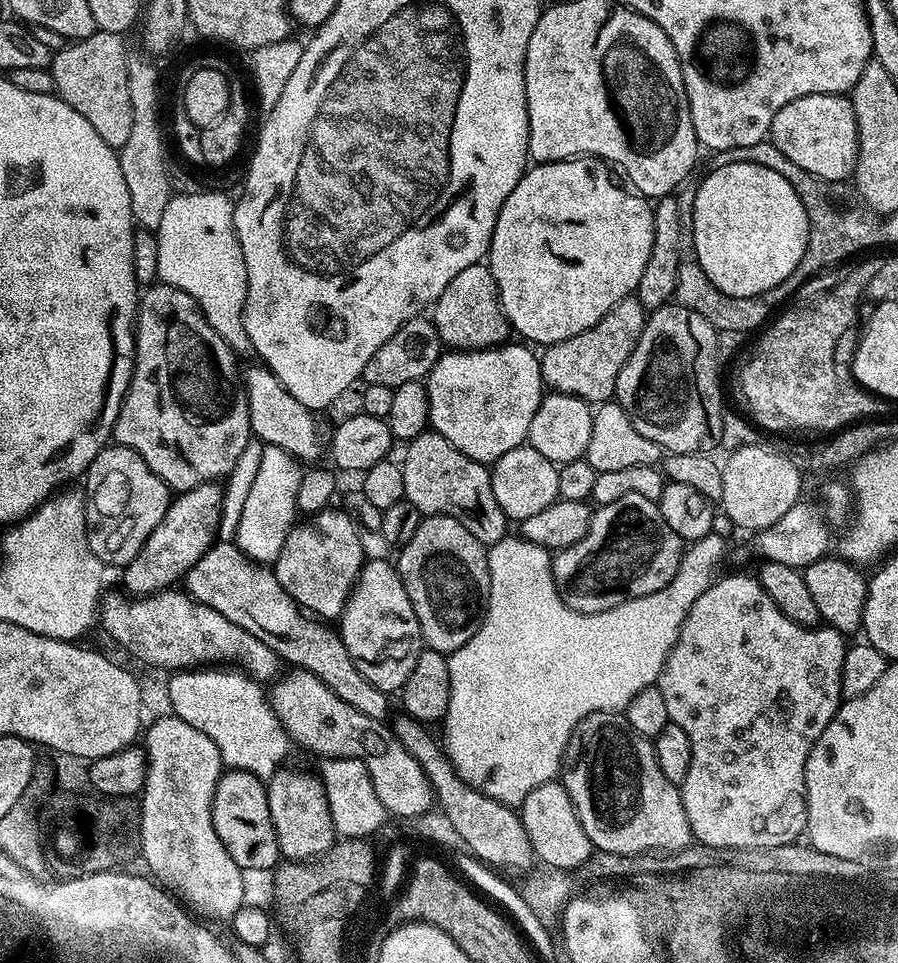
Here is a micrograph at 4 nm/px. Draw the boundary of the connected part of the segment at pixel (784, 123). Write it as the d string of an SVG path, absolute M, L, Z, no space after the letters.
M810 94L786 102L786 106L774 114L770 140L795 165L802 166L810 174L828 180L847 181L855 173L858 122L847 95Z

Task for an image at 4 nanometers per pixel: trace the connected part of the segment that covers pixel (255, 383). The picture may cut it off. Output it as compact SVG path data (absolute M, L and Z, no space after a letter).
M256 362L252 369L242 376L244 389L248 392L248 409L250 410L250 426L252 435L259 443L278 446L301 462L316 462L320 456L320 440L316 437L316 420L313 413L290 390L282 386L282 382L274 373L265 368L263 363Z

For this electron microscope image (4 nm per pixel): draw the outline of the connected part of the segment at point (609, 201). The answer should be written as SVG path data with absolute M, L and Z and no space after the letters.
M596 158L552 160L549 164L537 163L532 167L521 175L518 186L514 186L510 190L510 194L502 202L502 210L496 214L494 234L488 241L486 263L488 269L494 274L494 282L498 286L500 309L508 319L509 329L515 335L517 332L520 335L517 337L529 345L547 346L554 342L562 342L562 338L574 338L574 334L582 334L582 330L590 330L590 326L594 326L594 322L601 320L612 307L618 302L622 302L622 298L635 293L638 278L642 278L642 270L646 270L646 262L650 259L650 246L654 246L653 205L635 191L629 190L627 187L619 188L608 177L607 170L609 171L609 169Z

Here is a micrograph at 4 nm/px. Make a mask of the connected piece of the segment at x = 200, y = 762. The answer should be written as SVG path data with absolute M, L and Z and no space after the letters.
M174 714L149 723L142 738L142 746L147 758L147 774L140 793L140 844L151 877L195 915L231 919L246 902L245 875L243 869L230 858L213 826L213 794L224 771L221 752L208 735Z

